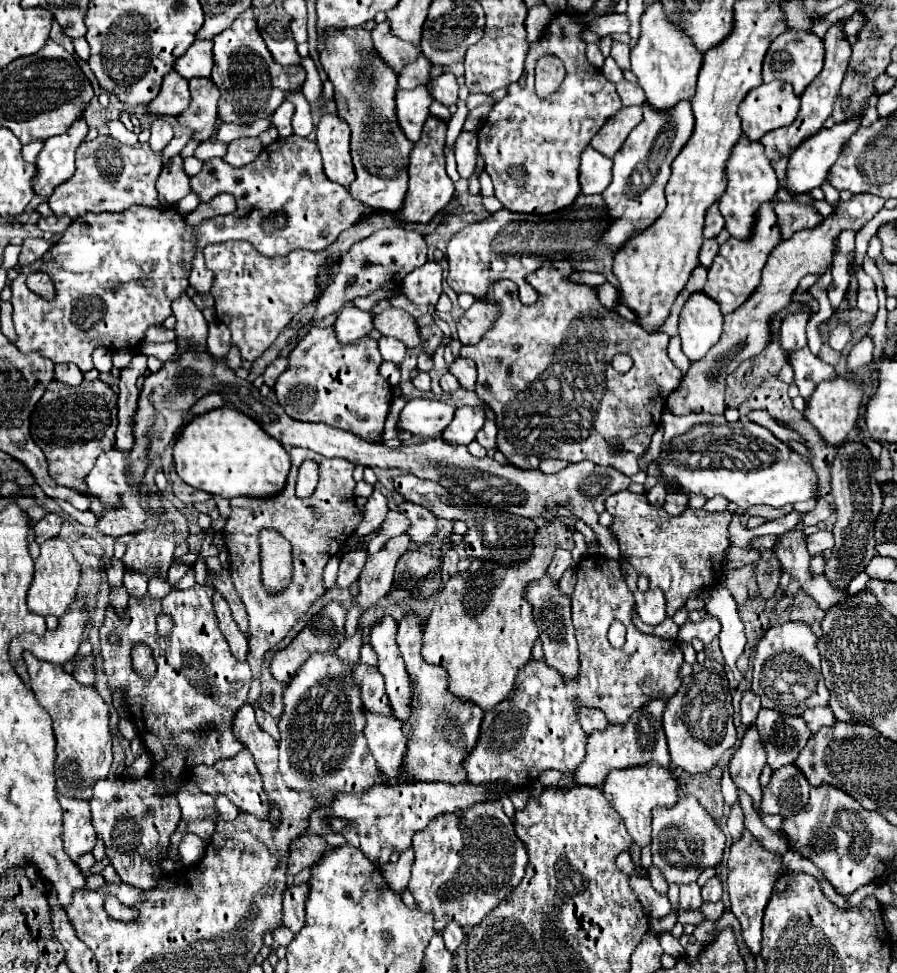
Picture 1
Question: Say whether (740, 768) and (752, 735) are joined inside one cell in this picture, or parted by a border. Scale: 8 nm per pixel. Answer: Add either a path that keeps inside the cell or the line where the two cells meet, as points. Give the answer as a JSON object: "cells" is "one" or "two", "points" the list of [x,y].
{"cells":"one","points":[[750,754]]}

